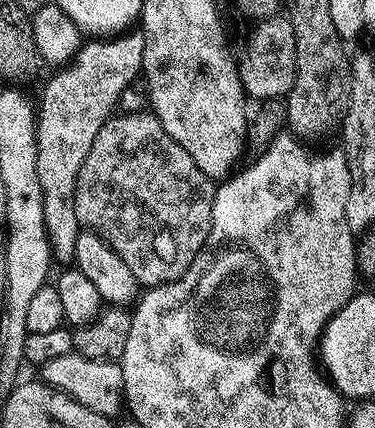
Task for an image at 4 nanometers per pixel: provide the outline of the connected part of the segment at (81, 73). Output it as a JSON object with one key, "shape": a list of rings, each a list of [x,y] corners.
{"shape":[[[125,30],[112,38],[89,38],[82,43],[68,64],[58,67],[57,72],[45,84],[41,92],[41,104],[36,105],[37,114],[37,158],[35,166],[39,169],[39,190],[43,190],[43,222],[49,239],[49,250],[54,261],[72,261],[73,243],[83,231],[79,218],[75,214],[75,186],[79,170],[83,170],[83,158],[95,142],[95,134],[110,120],[109,107],[113,99],[132,82],[142,75],[143,46],[145,35],[140,30]]]}

